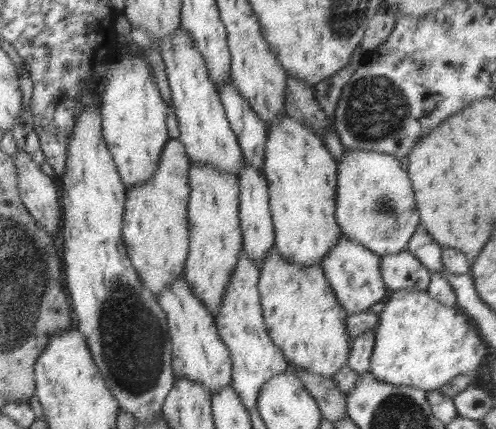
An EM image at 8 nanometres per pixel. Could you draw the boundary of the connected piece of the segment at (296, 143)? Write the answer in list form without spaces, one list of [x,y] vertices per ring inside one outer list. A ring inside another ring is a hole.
[[[279,114],[267,128],[262,171],[268,182],[274,246],[289,262],[297,262],[301,266],[321,265],[325,254],[342,236],[335,218],[337,161],[331,156],[323,137],[317,136],[311,126],[293,116]]]

